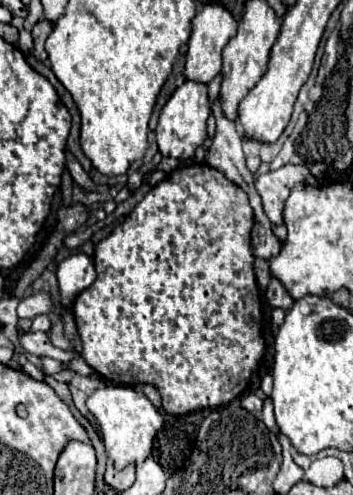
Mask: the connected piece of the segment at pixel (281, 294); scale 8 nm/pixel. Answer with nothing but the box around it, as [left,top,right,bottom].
[265,276,293,310]

